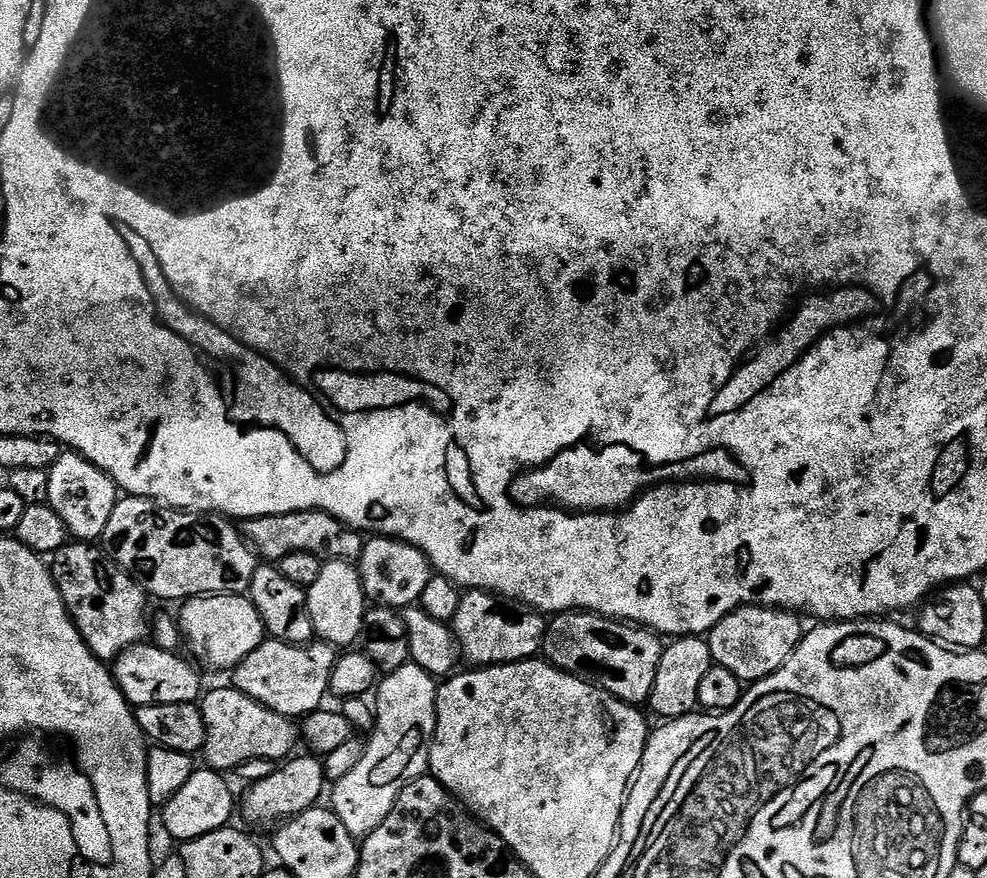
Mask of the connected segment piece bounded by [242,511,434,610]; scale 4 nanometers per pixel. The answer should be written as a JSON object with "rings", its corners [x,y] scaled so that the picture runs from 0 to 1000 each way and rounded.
{"rings":[[[295,583],[265,588],[262,592],[246,593],[245,606],[257,621],[258,628],[272,640],[286,639],[299,629],[318,632],[325,640],[363,639],[370,680],[378,689],[387,692],[408,695],[418,691],[425,685],[428,672],[432,672],[432,663],[436,663],[440,655],[432,631],[428,631],[428,626],[424,626],[418,620],[410,620],[408,615],[400,613],[377,613],[369,624],[370,612],[333,583]]]}

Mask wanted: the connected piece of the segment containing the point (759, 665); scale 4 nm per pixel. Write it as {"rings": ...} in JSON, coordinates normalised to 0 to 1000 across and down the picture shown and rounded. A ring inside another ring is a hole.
{"rings":[[[755,690],[741,697],[727,708],[715,728],[721,741],[722,753],[728,760],[740,763],[751,777],[775,774],[784,768],[802,747],[802,741],[813,728],[812,703],[801,695],[777,690]]]}

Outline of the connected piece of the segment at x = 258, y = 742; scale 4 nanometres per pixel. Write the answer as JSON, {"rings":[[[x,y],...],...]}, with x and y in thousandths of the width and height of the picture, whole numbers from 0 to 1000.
{"rings":[[[238,781],[230,782],[219,784],[216,788],[208,787],[205,793],[209,827],[205,853],[206,869],[224,882],[231,882],[234,875],[251,870],[254,866],[284,868],[295,862],[296,851],[302,847],[301,826],[293,817],[282,813],[265,804],[257,795],[245,790]]]}

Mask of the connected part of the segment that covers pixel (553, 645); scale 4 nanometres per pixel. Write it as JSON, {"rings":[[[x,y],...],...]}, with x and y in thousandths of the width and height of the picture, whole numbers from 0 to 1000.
{"rings":[[[576,695],[555,706],[549,747],[563,761],[603,779],[635,802],[648,804],[661,792],[673,739],[670,726],[651,713],[605,702],[602,697]]]}

